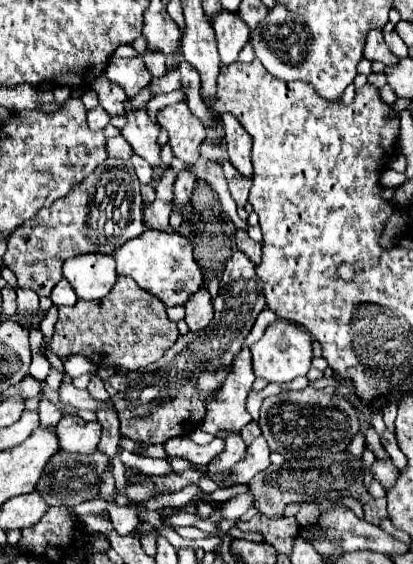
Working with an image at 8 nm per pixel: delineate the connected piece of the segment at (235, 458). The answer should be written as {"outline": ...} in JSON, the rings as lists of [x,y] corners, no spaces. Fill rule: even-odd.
{"outline":[[[231,434],[225,438],[225,452],[221,452],[221,456],[213,458],[207,468],[209,468],[209,474],[227,474],[243,456],[245,456],[245,442],[241,438],[241,434]]]}

